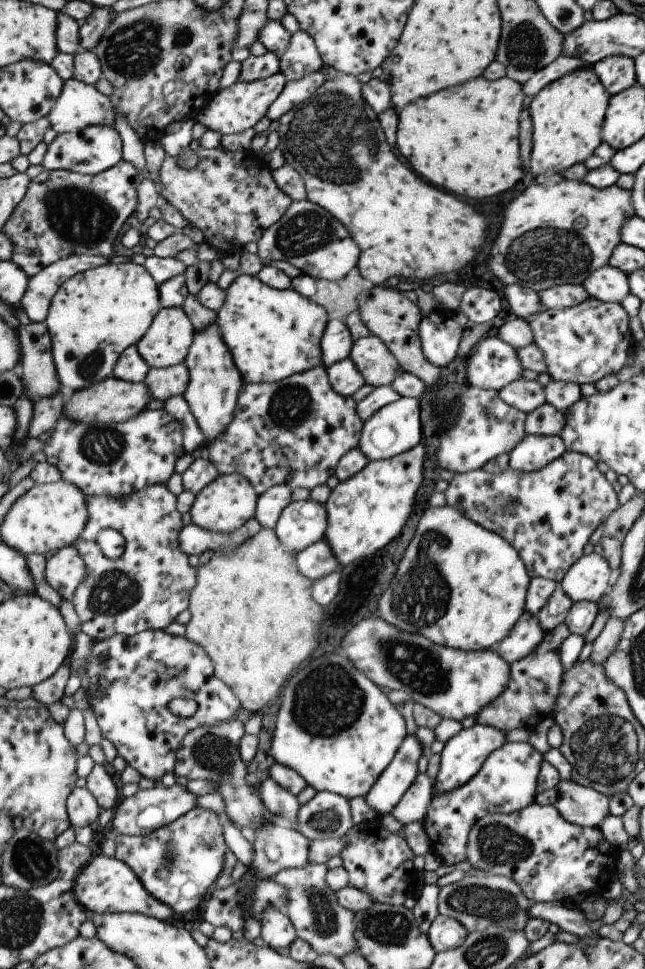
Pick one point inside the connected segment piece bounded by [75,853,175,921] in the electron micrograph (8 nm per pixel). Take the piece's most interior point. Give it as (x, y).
(106, 885)

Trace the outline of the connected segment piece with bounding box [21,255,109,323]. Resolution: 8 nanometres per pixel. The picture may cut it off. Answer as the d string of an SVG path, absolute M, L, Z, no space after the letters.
M71 255L59 259L30 278L29 288L21 302L33 323L46 322L52 302L61 286L70 278L89 269L109 263L109 257L99 255Z

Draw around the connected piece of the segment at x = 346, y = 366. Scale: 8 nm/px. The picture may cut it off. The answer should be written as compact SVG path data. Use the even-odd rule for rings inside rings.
M351 356L332 364L327 369L333 388L343 396L353 396L357 390L361 390L365 384L368 384Z

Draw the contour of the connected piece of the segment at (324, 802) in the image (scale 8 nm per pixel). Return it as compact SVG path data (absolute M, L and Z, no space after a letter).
M318 791L313 800L302 805L298 819L299 831L309 840L343 839L354 827L349 799L331 791Z

